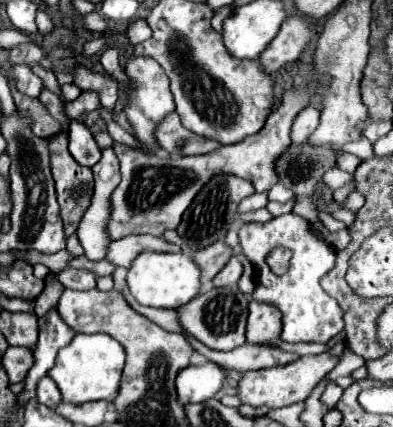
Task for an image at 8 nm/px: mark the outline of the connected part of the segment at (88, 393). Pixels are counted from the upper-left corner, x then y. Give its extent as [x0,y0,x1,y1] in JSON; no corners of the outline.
[48,332,126,404]

